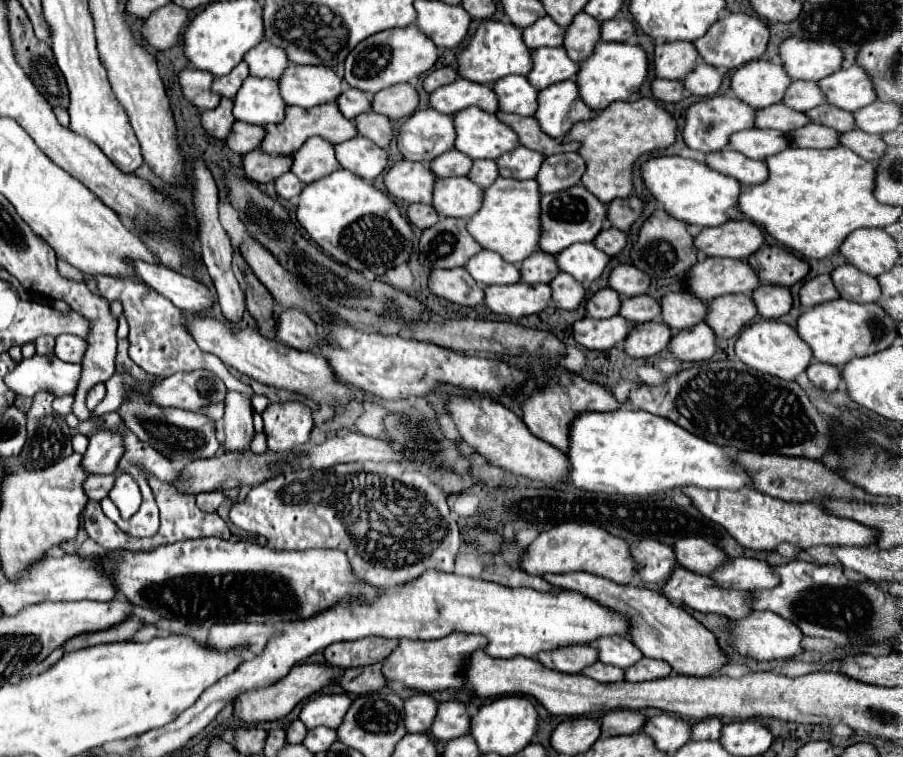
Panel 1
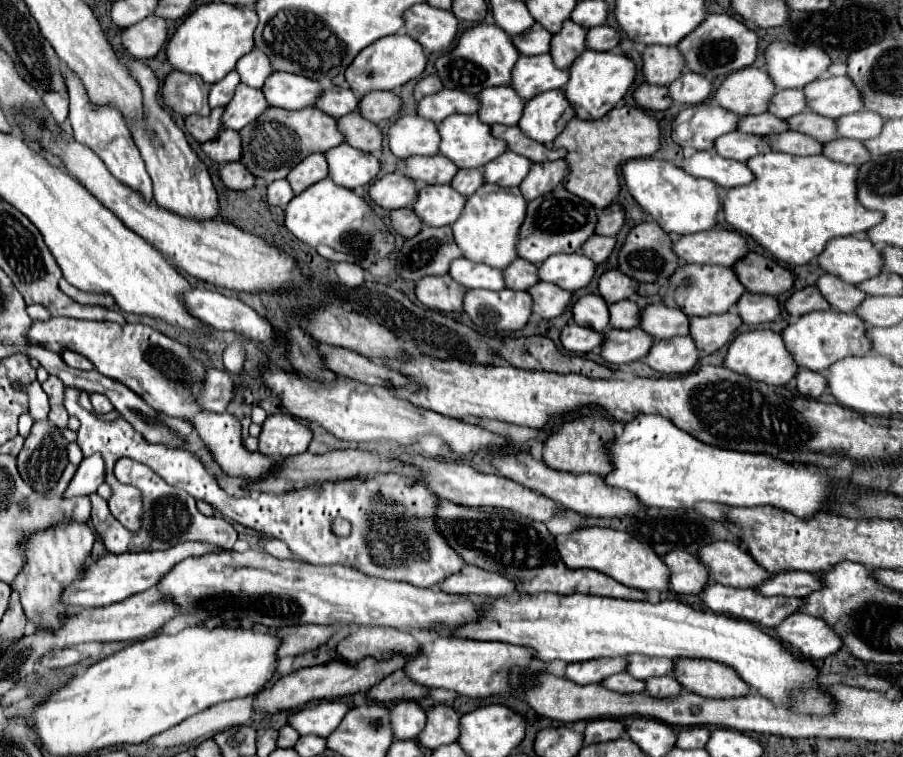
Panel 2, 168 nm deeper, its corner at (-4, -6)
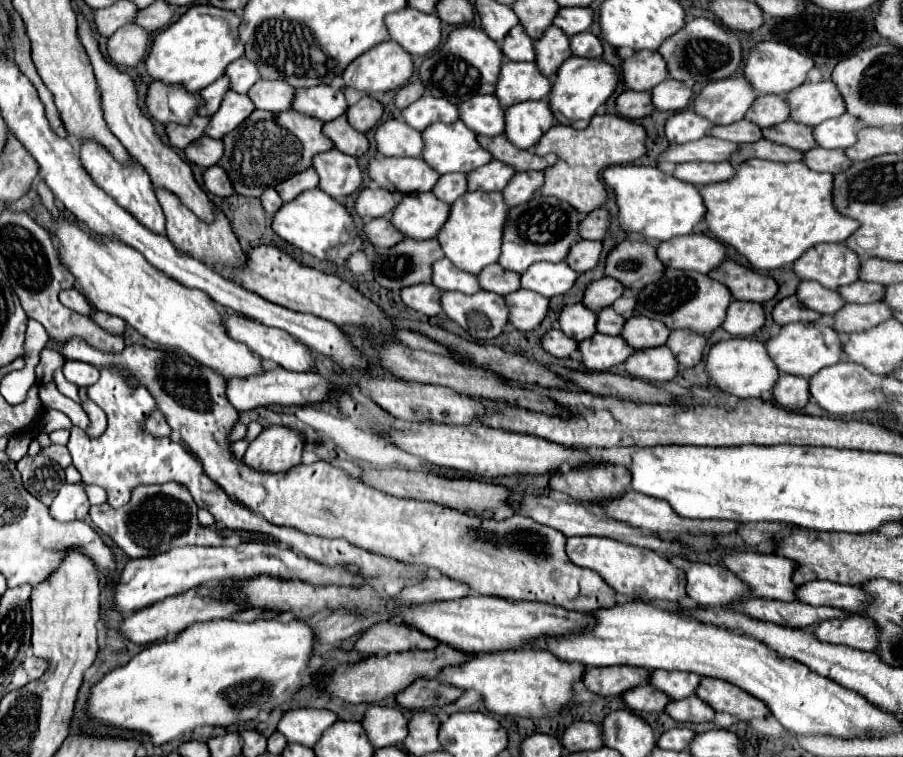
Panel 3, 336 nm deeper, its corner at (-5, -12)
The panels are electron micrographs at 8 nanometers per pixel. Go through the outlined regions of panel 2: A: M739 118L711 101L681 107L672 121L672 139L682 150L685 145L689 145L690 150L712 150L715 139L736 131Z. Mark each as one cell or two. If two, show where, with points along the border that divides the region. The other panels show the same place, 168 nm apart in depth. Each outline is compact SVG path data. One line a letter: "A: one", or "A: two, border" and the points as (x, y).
A: one

